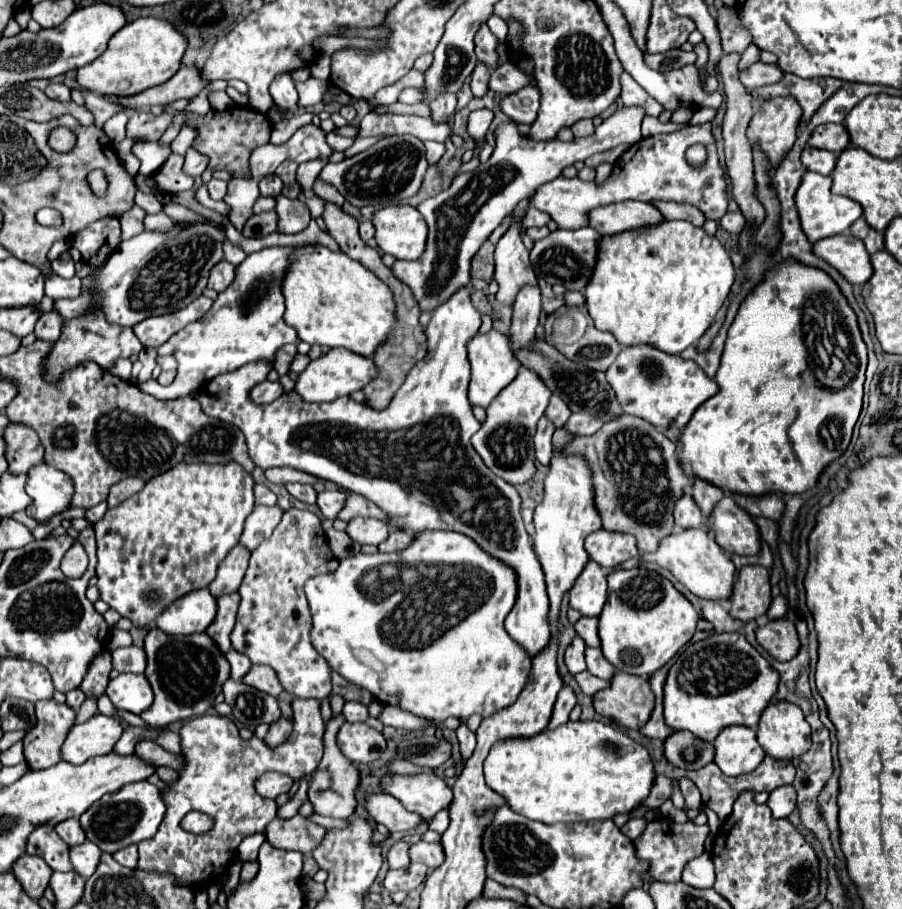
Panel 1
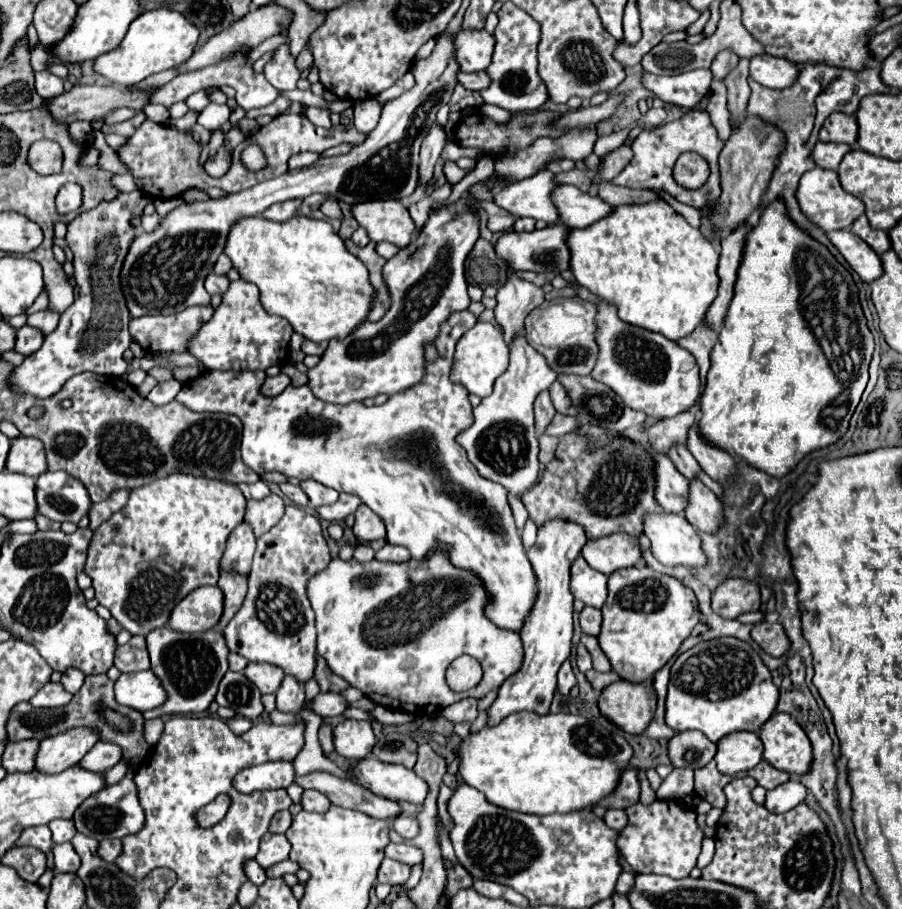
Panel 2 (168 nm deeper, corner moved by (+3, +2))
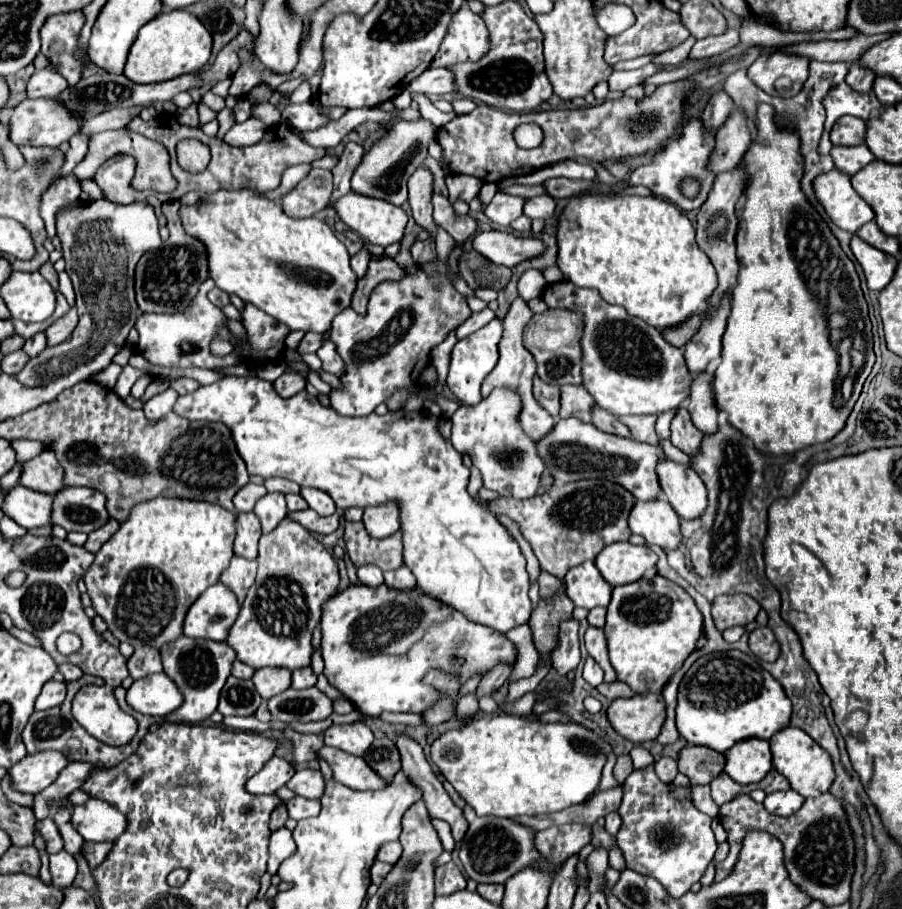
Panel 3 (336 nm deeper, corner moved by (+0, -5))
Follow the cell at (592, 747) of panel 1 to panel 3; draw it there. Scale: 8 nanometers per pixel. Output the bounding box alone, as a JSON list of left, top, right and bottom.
[431,716,611,816]

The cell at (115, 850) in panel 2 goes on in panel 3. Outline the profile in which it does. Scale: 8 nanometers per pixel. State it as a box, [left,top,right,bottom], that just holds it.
[81,842,111,868]

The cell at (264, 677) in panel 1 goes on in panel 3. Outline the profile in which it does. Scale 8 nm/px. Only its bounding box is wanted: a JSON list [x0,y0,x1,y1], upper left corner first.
[253,668,291,700]

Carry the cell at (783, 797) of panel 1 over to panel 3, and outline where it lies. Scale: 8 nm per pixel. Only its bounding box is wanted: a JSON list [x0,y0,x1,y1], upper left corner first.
[763,790,803,816]

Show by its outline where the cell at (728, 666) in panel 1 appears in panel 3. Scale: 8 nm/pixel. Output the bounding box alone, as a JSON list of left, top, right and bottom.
[677,650,791,752]

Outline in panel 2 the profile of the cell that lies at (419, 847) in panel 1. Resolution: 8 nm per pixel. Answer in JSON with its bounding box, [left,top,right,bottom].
[384,843,424,865]

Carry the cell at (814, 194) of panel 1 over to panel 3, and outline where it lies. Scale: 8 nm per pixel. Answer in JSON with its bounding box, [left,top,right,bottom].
[813,168,875,232]

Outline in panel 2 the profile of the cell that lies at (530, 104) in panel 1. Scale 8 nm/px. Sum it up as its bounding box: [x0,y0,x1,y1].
[480,3,548,113]

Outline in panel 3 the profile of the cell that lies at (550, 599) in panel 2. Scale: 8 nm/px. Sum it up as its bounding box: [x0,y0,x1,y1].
[529,590,573,662]

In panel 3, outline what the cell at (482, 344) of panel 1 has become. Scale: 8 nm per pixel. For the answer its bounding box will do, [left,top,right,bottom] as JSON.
[447,318,503,404]

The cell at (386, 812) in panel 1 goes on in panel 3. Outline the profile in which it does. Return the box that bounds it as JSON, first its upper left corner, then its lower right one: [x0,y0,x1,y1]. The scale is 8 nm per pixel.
[285,768,325,798]

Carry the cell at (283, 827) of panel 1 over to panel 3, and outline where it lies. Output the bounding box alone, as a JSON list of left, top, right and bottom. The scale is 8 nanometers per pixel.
[269,802,287,830]

